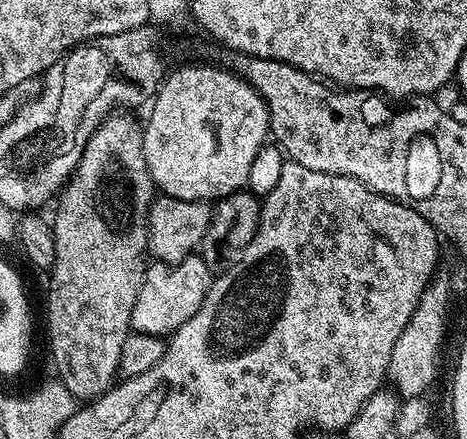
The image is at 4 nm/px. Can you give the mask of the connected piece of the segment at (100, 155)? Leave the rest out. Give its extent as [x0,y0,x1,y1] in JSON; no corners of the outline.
[46,114,156,402]

